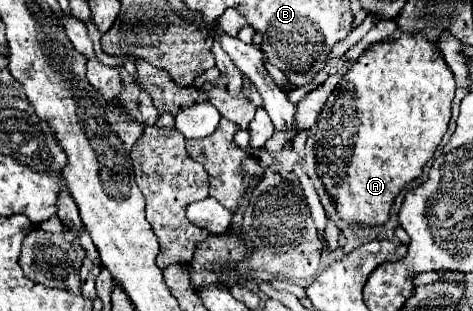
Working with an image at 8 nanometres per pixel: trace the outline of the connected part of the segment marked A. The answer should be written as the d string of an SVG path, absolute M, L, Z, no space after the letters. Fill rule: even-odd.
M422 32L376 42L352 62L348 74L342 76L340 84L326 100L318 124L312 128L316 158L320 162L318 174L324 180L328 194L336 200L338 214L346 222L374 226L388 220L390 206L398 192L422 174L422 166L432 158L446 134L454 92L456 82L452 70L444 64L438 44L424 38Z

